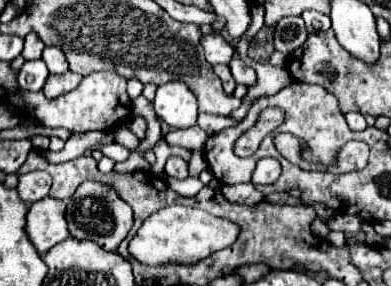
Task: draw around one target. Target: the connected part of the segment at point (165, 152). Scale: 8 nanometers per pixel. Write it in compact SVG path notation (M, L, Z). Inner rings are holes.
M160 138L160 142L156 144L154 154L156 154L156 164L152 166L152 172L156 172L156 176L162 176L164 164L166 164L166 160L168 160L170 156L180 156L180 158L184 158L186 162L190 160L190 150L178 148L178 146L172 148L172 146L168 146L168 144L164 142L164 138Z

